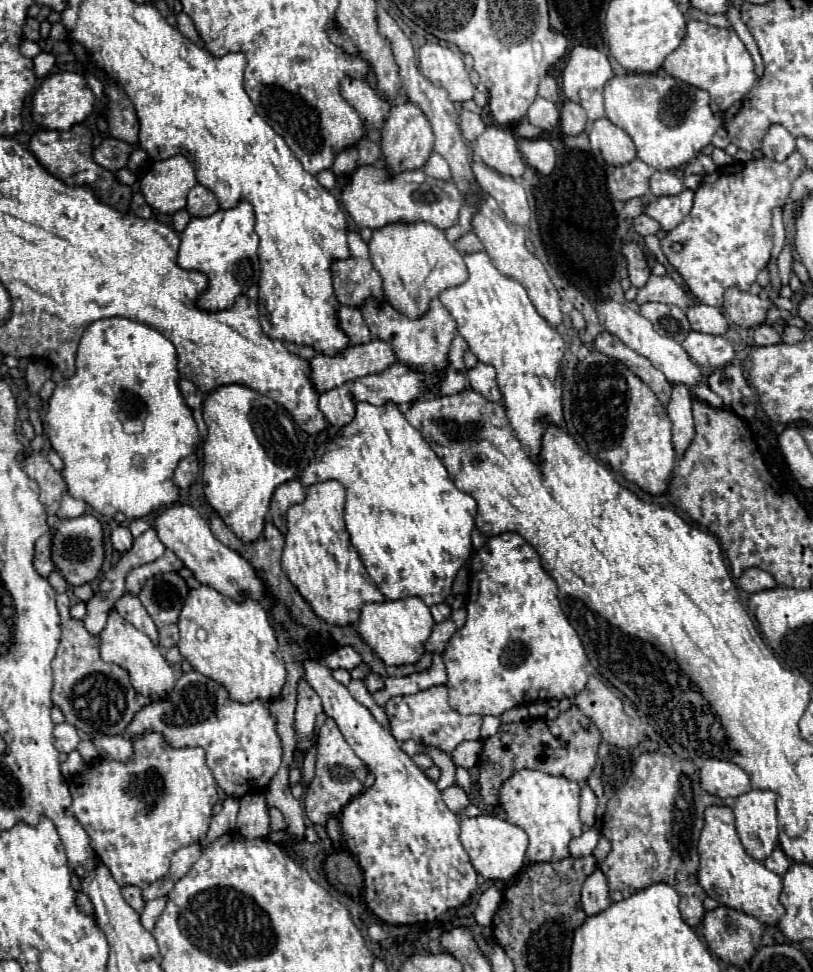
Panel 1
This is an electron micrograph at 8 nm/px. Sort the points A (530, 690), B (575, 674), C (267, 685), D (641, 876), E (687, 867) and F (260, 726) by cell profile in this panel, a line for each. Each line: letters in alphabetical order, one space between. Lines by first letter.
A B
C
D E
F

